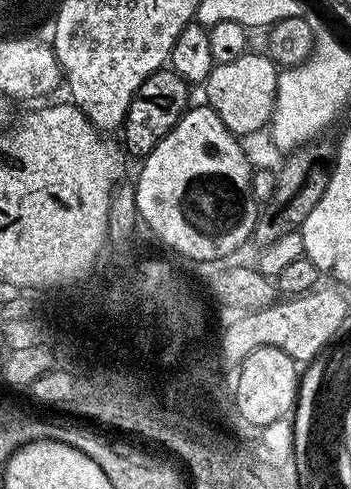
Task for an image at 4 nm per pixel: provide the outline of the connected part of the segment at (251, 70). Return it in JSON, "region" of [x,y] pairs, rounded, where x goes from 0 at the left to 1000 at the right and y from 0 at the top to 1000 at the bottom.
{"region":[[[698,106],[655,129],[618,127],[575,170],[590,215],[630,239],[652,268],[675,278],[729,274],[775,245],[775,223],[786,217],[786,162],[792,135],[761,108]]]}

